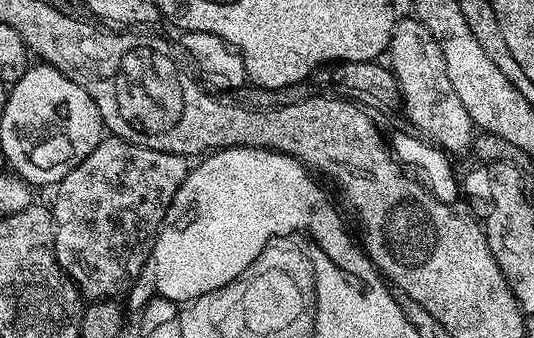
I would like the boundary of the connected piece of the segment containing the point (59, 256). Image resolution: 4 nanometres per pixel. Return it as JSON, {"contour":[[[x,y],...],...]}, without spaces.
{"contour":[[[109,135],[98,143],[95,151],[91,151],[91,155],[87,155],[87,159],[83,159],[83,163],[79,163],[79,167],[75,167],[63,180],[57,182],[55,186],[57,194],[53,197],[53,205],[51,204],[51,225],[55,230],[51,237],[51,249],[55,254],[56,261],[64,267],[73,284],[81,290],[82,298],[117,299],[133,286],[137,276],[143,271],[143,263],[147,263],[147,259],[151,255],[151,247],[155,243],[157,230],[161,228],[165,212],[169,210],[169,204],[172,203],[174,195],[177,194],[179,187],[185,181],[190,168],[190,162],[179,153],[155,151],[142,145],[135,145],[132,141],[122,141],[119,137]]]}

